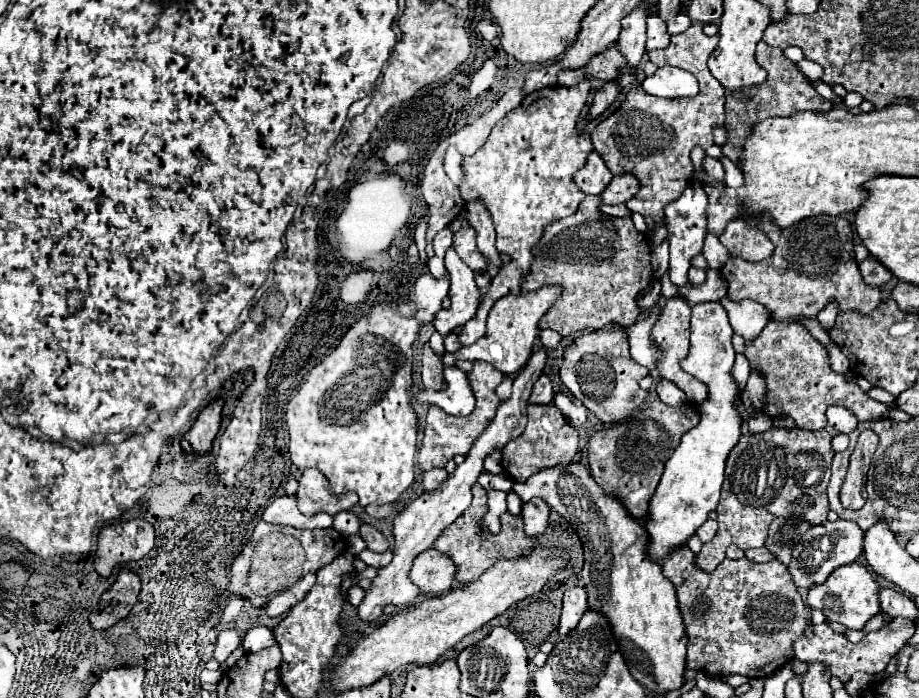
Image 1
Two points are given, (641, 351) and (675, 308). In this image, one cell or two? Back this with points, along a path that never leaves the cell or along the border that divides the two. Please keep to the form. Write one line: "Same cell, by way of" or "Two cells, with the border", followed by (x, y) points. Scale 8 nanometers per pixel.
Two cells, with the border (657, 370), (657, 363), (661, 352), (656, 344), (652, 342), (650, 330), (652, 330), (652, 326), (654, 326), (662, 311), (662, 305)

